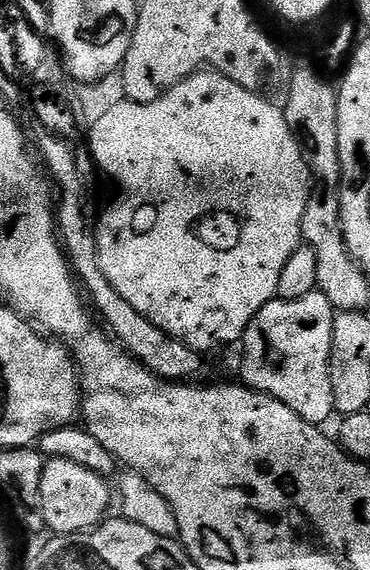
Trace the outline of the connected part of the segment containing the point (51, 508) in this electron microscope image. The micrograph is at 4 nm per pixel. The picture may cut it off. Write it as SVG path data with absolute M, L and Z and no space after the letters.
M48 460L42 474L40 501L44 523L49 533L72 536L76 532L87 532L105 519L108 503L113 503L114 492L108 489L109 481L103 476L86 470L69 460Z

